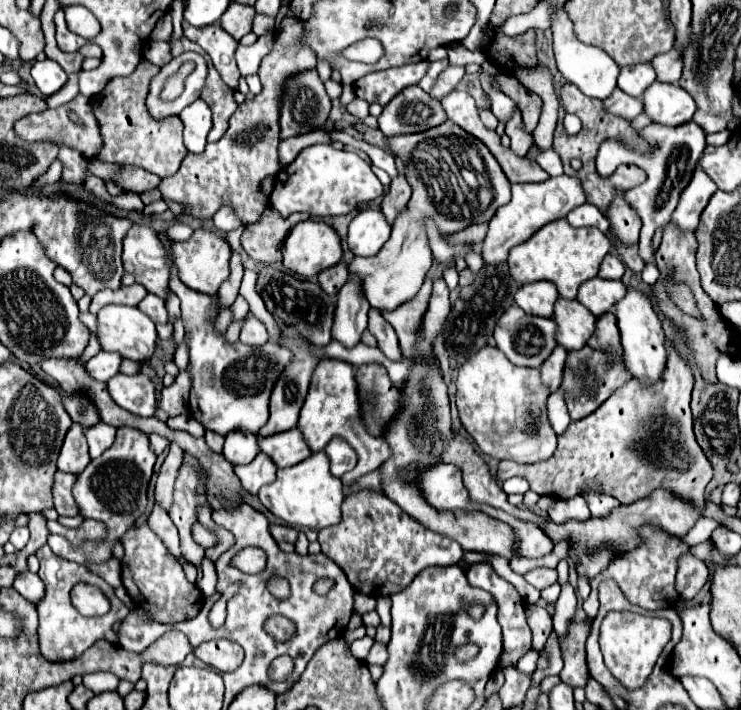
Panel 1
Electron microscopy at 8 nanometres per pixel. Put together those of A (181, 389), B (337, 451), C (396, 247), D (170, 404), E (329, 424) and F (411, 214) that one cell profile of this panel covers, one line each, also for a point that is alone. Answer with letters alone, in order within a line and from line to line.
A D
B
C F
E

